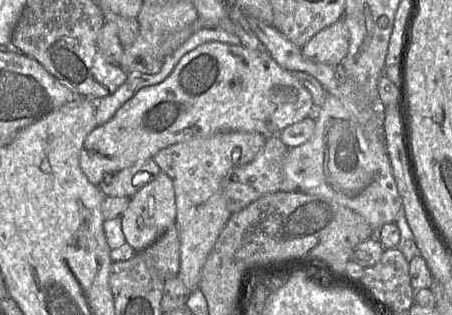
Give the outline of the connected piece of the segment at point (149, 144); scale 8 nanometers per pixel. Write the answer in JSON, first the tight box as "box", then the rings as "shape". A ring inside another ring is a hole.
{"box":[80,42,314,186],"shape":[[[209,42],[182,57],[163,82],[140,90],[107,123],[94,128],[81,149],[80,167],[88,180],[99,186],[106,174],[153,159],[159,151],[169,146],[222,132],[254,132],[266,137],[279,136],[285,128],[313,114],[314,109],[311,93],[266,50],[250,50],[243,45]]]}

